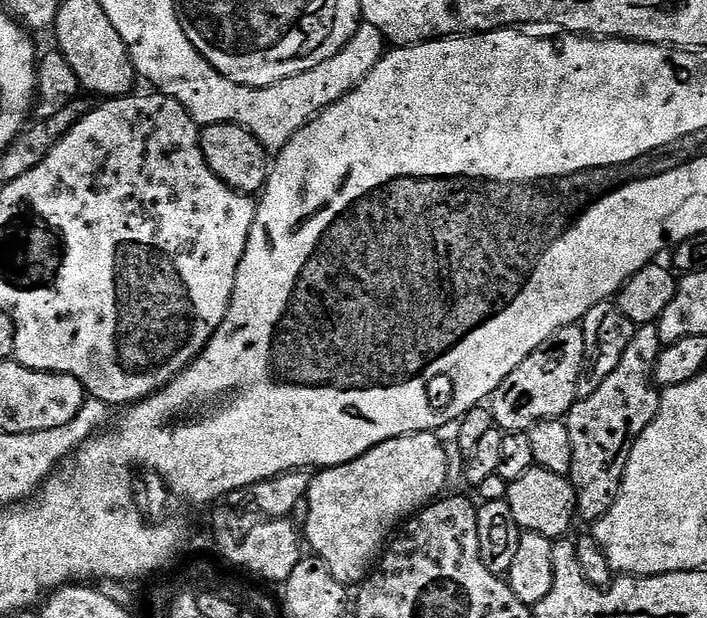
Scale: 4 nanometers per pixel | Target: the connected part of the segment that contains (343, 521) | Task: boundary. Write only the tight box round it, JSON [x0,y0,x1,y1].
[302,432,448,586]

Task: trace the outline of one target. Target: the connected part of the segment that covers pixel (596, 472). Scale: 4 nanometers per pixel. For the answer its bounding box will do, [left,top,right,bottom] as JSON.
[566,324,666,522]

